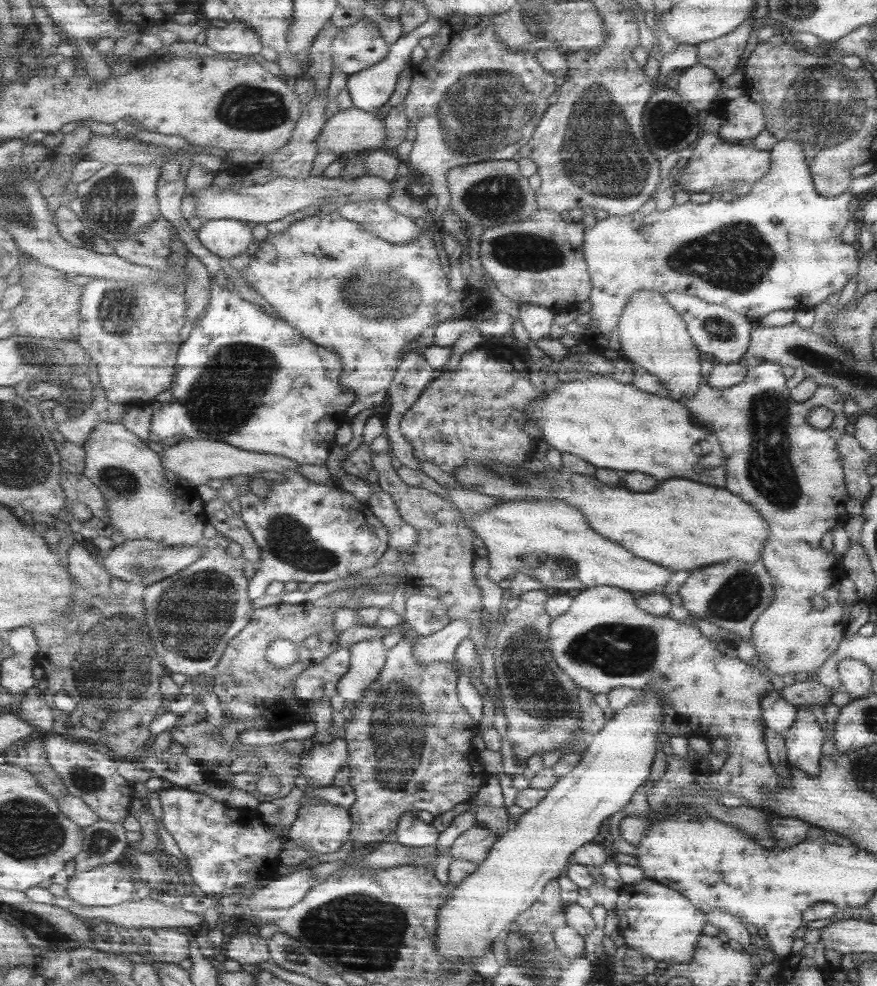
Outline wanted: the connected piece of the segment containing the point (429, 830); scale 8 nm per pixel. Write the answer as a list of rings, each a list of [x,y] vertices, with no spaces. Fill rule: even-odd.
[[[412,812],[401,818],[394,833],[399,844],[419,848],[435,847],[441,834],[435,826],[423,822]]]

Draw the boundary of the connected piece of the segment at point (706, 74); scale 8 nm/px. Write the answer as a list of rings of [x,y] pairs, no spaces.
[[[697,62],[696,66],[685,69],[678,80],[675,92],[697,110],[711,111],[711,103],[717,98],[722,79],[717,74]]]

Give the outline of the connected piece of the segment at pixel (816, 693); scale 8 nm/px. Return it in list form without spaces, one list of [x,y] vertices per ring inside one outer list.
[[[800,677],[780,692],[789,704],[805,707],[825,705],[830,702],[832,695],[830,689],[819,684],[813,677]]]

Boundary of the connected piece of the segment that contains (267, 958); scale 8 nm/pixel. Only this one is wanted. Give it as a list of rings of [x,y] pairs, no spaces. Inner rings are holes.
[[[235,934],[226,943],[226,958],[241,965],[256,965],[272,962],[267,942],[255,934]]]

